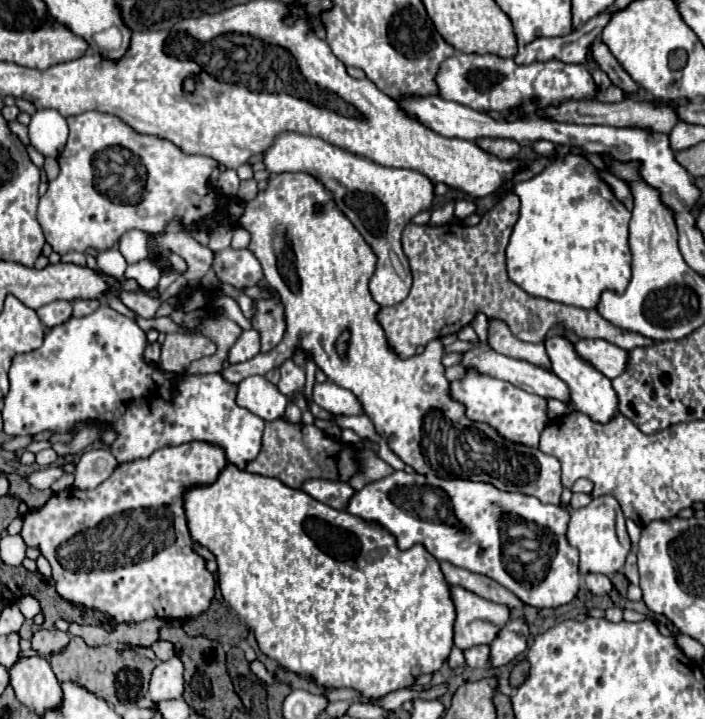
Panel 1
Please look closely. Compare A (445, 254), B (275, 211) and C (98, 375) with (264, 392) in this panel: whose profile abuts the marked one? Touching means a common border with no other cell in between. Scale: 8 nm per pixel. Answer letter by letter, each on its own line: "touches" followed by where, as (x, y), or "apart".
A: apart
B: touches (251, 375)
C: touches (246, 408)

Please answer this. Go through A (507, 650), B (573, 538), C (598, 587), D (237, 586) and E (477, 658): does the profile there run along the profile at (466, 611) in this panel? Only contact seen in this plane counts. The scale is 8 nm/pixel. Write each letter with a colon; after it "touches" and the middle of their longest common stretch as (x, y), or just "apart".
A: touches (499, 631)
B: apart
C: apart
D: touches (454, 620)
E: touches (475, 645)

